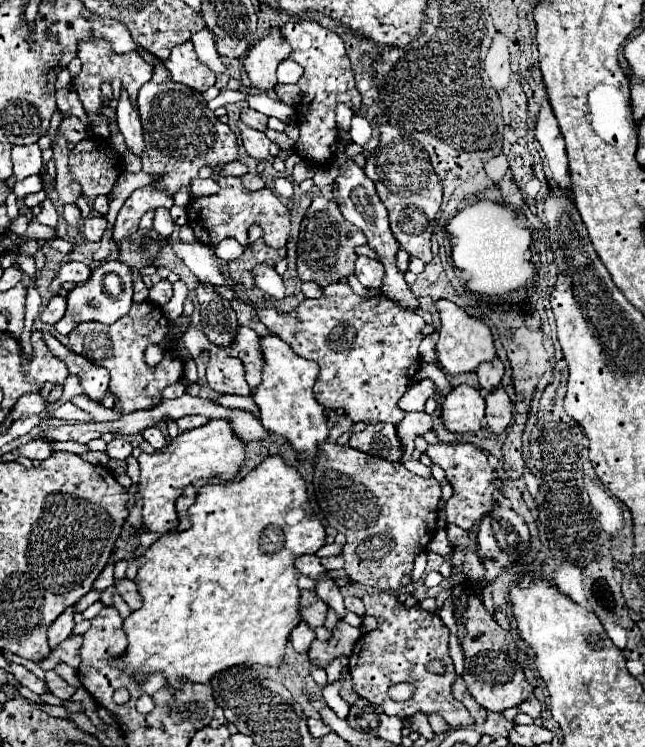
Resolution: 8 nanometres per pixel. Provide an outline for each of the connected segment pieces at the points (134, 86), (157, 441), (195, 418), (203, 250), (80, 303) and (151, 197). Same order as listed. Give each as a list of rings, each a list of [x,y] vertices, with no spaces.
[[[105,39],[103,41],[89,41],[89,43],[83,43],[79,45],[79,59],[83,63],[83,69],[81,73],[77,75],[77,79],[73,79],[73,87],[75,91],[79,93],[81,101],[83,101],[83,107],[87,113],[101,113],[101,83],[103,81],[113,81],[113,79],[121,79],[123,87],[129,91],[131,95],[131,101],[137,101],[137,91],[143,83],[147,83],[151,79],[151,73],[153,73],[153,65],[145,63],[141,59],[141,55],[137,51],[129,51],[129,53],[115,53],[111,49],[111,43],[107,43]]]
[[[149,427],[149,429],[145,429],[145,431],[143,431],[143,439],[149,441],[157,451],[161,451],[161,449],[167,445],[163,433],[161,433],[157,427]]]
[[[187,415],[187,417],[181,417],[177,419],[177,425],[179,425],[179,431],[189,431],[189,429],[195,429],[195,427],[201,427],[203,423],[207,423],[207,419],[203,415]]]
[[[173,239],[169,243],[175,255],[199,277],[199,281],[235,289],[235,281],[223,275],[213,247],[203,247],[201,243],[183,243],[183,241],[173,241]]]
[[[103,261],[99,267],[91,271],[89,283],[83,287],[75,287],[67,297],[67,311],[59,323],[55,323],[55,329],[61,335],[69,335],[79,323],[83,321],[99,321],[105,325],[115,323],[117,319],[125,317],[129,313],[133,299],[133,271],[129,265],[123,265],[119,261]]]
[[[153,183],[133,191],[117,215],[113,239],[119,243],[119,241],[131,237],[139,229],[139,219],[143,217],[143,213],[147,213],[149,209],[159,209],[159,207],[171,209],[173,197],[169,193],[157,189]]]

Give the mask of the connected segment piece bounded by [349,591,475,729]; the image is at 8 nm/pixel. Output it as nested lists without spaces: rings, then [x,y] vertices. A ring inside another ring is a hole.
[[[369,593],[363,597],[363,603],[367,607],[367,615],[373,615],[379,619],[379,625],[377,629],[365,633],[357,643],[355,643],[355,649],[353,649],[353,655],[349,657],[349,673],[351,673],[351,679],[353,679],[353,689],[359,697],[367,699],[369,703],[375,703],[375,705],[381,705],[385,709],[387,715],[395,715],[395,717],[401,717],[401,719],[407,719],[411,715],[415,715],[417,711],[421,713],[439,713],[451,729],[459,729],[459,727],[471,727],[475,723],[475,719],[469,715],[467,707],[457,701],[453,695],[451,695],[451,685],[455,681],[455,669],[453,669],[453,659],[449,655],[449,629],[445,627],[445,623],[439,619],[437,613],[429,613],[421,607],[413,607],[413,609],[407,609],[403,607],[401,603],[397,603],[395,595],[391,593]],[[431,659],[441,659],[447,663],[447,673],[445,675],[433,675],[425,669],[425,665],[431,661]],[[397,683],[409,683],[413,685],[413,697],[409,701],[391,701],[389,695],[387,695],[387,689],[391,685],[397,685]]]

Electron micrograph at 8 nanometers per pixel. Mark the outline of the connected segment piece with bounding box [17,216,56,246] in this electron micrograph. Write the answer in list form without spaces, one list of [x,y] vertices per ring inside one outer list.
[[[34,216],[25,234],[18,238],[17,246],[25,239],[51,239],[55,233],[56,231],[54,228],[39,223],[37,216]]]

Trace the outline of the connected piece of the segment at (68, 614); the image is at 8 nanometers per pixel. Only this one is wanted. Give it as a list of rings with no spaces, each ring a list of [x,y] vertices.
[[[69,607],[67,611],[63,611],[63,615],[59,615],[59,619],[55,619],[51,623],[51,627],[49,627],[49,647],[59,645],[61,641],[65,641],[71,635],[73,625],[75,625],[73,615],[75,615],[75,611]]]

